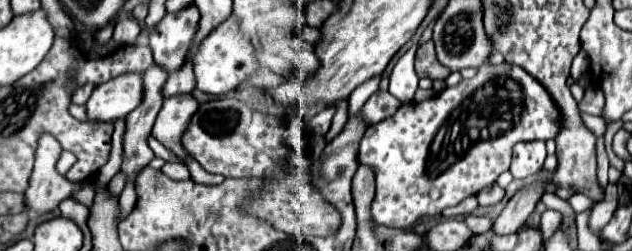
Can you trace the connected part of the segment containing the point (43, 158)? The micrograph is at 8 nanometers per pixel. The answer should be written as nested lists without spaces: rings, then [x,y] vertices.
[[[42,134],[38,140],[30,184],[26,188],[26,206],[30,212],[52,212],[62,200],[70,198],[76,188],[80,188],[80,184],[68,182],[62,174],[58,174],[56,162],[60,154],[60,142],[52,134]]]

